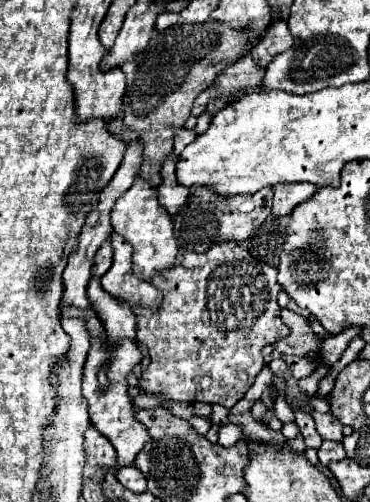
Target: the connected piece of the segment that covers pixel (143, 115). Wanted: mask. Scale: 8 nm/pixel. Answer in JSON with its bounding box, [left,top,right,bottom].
[122,17,248,187]

